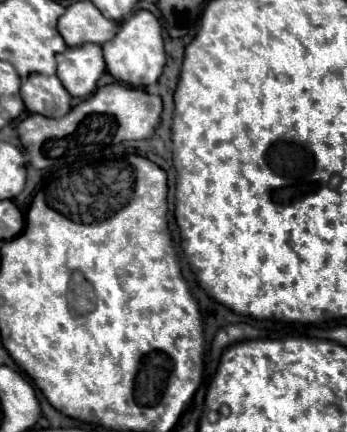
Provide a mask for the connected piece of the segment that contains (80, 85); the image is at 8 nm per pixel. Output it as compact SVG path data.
M83 44L57 54L57 76L71 96L85 98L97 90L97 80L105 72L99 44Z

